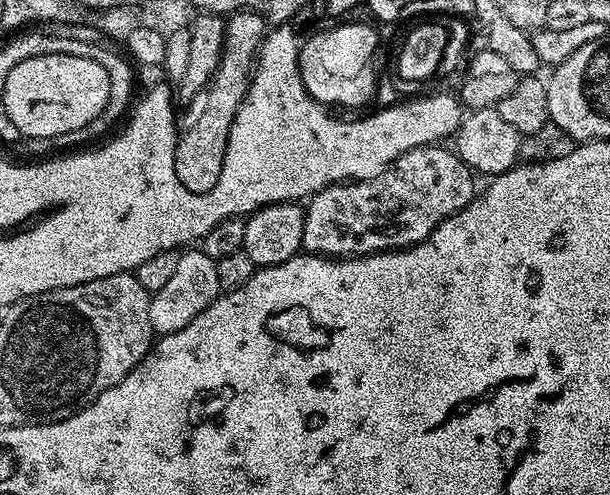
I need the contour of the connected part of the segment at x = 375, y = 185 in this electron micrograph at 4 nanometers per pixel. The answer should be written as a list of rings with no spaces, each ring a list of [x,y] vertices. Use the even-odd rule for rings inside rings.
[[[441,144],[416,146],[407,152],[403,152],[390,166],[380,170],[375,176],[347,182],[334,182],[332,186],[323,187],[318,194],[308,199],[305,206],[302,251],[306,254],[323,254],[334,260],[339,258],[359,258],[362,254],[384,254],[386,250],[405,250],[409,246],[414,246],[423,240],[427,240],[427,236],[431,236],[431,232],[435,232],[435,228],[439,228],[439,224],[443,224],[443,220],[447,220],[453,214],[458,214],[475,197],[475,189],[473,190],[474,171],[470,170],[469,165],[456,152],[452,149],[444,150],[443,147],[444,145]]]

